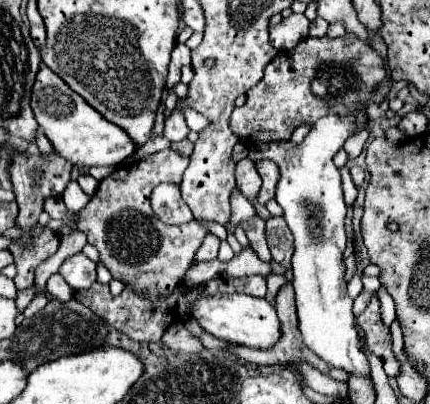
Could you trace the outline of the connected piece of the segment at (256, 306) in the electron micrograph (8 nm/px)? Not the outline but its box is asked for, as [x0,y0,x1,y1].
[192,293,282,351]

